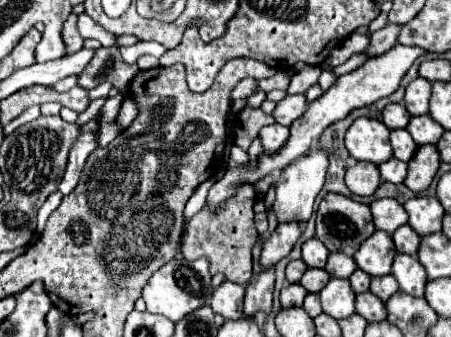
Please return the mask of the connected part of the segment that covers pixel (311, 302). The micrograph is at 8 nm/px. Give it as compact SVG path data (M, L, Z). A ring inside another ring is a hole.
M307 293L307 297L305 297L305 305L303 305L303 309L309 313L309 317L317 317L317 315L321 315L323 313L323 309L321 309L321 301L319 301L319 297L317 295L313 295L313 293Z

